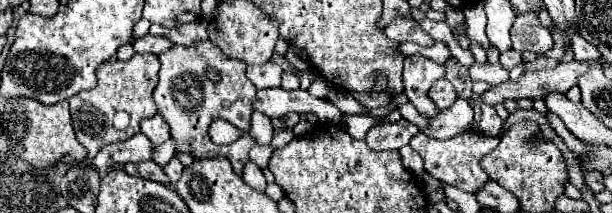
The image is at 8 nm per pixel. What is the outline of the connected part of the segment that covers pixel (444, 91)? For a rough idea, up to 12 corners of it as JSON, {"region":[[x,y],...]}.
{"region":[[446,78],[430,88],[430,98],[440,110],[456,100],[456,90]]}

